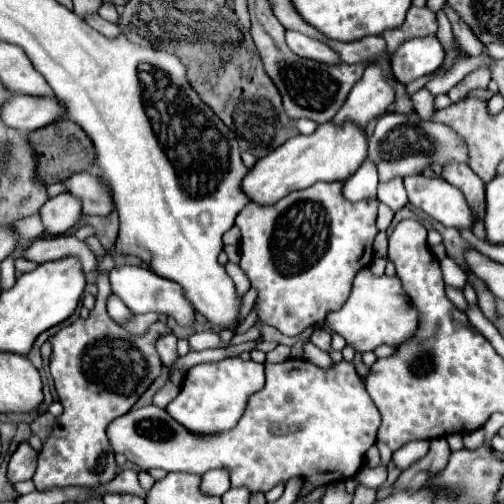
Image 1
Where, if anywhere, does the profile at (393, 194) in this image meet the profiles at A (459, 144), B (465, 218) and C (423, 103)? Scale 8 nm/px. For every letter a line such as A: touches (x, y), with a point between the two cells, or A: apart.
A: touches (392, 180)
B: touches (406, 191)
C: apart

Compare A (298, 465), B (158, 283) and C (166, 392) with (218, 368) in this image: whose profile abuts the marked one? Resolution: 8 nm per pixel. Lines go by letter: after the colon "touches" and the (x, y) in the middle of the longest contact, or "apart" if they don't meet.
A: touches (225, 431)
B: apart
C: touches (174, 398)

